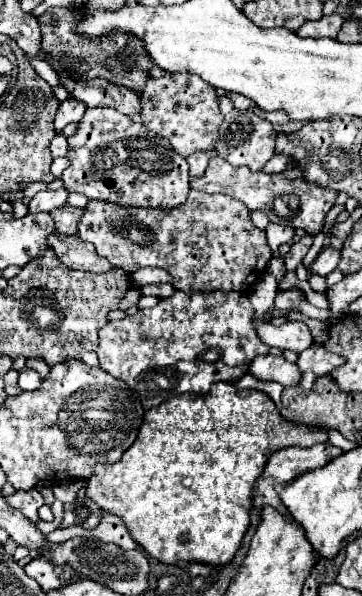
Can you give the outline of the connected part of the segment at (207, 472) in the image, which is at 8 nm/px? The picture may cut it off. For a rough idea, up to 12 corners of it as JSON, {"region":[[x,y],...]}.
{"region":[[218,382],[146,410],[86,496],[164,564],[228,564],[270,454],[328,442]]}

